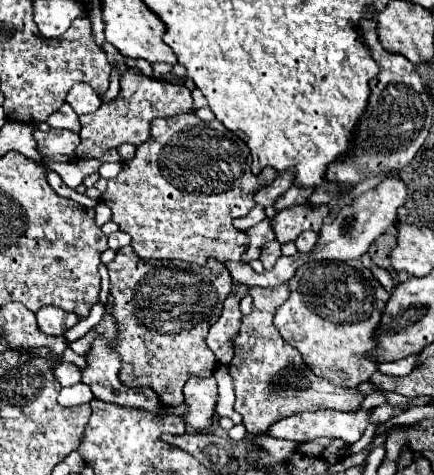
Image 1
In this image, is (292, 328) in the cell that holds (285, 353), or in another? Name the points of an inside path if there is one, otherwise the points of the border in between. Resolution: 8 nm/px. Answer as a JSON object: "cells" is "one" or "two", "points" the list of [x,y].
{"cells":"two","points":[[283,303],[281,307],[276,309],[273,320],[274,325],[277,327],[279,334],[302,354],[303,360],[309,368]]}

